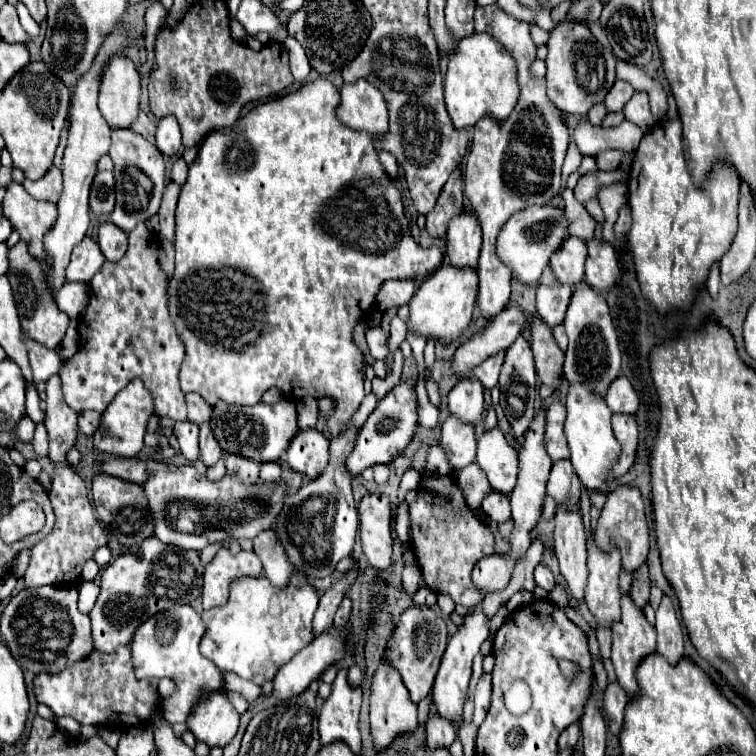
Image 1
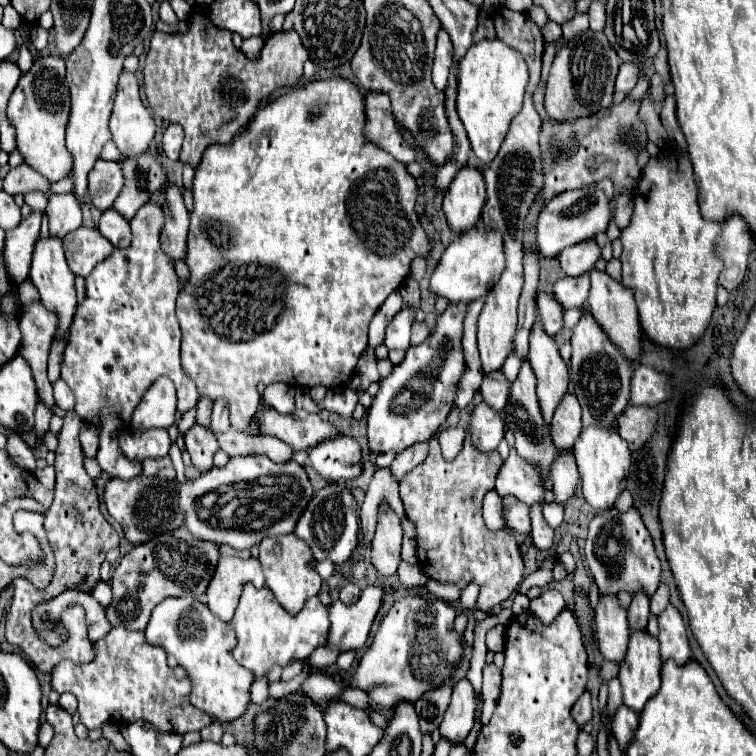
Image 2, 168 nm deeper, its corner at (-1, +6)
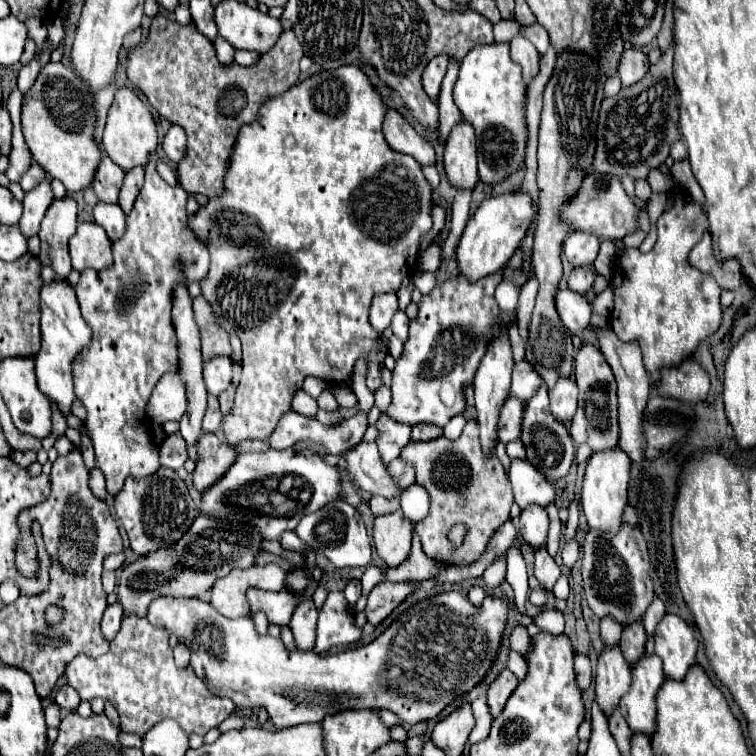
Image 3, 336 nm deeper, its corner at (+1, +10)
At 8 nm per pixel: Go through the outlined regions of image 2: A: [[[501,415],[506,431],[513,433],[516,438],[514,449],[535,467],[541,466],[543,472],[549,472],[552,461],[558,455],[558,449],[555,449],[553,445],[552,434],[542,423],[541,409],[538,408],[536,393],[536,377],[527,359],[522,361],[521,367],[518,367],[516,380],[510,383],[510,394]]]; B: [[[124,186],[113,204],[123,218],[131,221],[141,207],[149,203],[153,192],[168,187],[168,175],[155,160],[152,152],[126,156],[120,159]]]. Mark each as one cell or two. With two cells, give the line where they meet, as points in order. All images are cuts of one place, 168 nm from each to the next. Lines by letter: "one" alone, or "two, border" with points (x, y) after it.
A: one
B: one

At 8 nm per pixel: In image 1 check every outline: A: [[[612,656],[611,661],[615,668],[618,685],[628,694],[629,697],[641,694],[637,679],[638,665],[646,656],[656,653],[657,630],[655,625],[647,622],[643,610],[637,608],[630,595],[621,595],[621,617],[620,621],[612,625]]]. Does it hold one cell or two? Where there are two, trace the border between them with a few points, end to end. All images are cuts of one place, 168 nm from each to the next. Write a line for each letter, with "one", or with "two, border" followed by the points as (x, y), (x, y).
A: one

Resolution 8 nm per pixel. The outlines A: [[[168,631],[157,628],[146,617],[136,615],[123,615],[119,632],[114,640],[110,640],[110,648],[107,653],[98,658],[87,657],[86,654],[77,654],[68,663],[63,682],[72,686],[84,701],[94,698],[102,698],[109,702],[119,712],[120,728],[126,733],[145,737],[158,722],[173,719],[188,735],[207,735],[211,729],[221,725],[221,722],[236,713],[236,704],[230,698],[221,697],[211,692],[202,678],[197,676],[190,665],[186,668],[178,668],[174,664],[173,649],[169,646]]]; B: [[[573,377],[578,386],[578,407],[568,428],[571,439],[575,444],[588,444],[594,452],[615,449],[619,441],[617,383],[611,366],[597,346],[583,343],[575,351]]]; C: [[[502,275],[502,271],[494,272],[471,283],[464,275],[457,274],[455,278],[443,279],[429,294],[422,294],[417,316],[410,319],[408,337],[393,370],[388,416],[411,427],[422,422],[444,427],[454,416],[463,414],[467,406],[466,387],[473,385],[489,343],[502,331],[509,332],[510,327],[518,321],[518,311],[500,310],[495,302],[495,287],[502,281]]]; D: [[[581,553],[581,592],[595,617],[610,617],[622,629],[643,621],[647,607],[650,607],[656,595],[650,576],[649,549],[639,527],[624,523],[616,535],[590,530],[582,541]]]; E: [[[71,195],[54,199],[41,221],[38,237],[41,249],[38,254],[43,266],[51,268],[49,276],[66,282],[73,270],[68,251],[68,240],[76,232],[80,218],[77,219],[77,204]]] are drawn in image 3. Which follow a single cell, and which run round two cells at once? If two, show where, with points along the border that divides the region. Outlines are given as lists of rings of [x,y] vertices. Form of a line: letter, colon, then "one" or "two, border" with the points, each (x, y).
A: one
B: one
C: one
D: one
E: one

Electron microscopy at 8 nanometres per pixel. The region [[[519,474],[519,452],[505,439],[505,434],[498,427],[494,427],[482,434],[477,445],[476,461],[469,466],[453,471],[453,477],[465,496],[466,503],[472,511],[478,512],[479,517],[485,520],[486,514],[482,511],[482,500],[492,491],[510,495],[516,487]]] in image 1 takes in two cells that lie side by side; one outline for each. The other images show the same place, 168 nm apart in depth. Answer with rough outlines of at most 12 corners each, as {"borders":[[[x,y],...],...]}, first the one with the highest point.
{"borders":[[[494,427],[482,434],[476,461],[493,491],[510,495],[519,452]],[[479,464],[453,471],[472,511],[485,520],[482,500],[493,491]]]}

